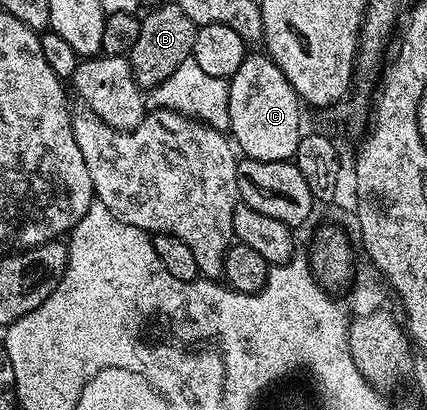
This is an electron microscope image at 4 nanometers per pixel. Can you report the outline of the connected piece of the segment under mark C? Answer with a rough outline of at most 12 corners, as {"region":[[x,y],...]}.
{"region":[[266,53],[229,78],[229,132],[247,158],[295,158],[296,90]]}

